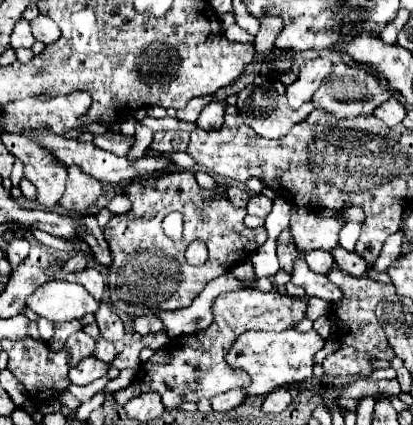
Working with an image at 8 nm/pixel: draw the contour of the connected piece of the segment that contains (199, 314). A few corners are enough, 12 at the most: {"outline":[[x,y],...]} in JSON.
{"outline":[[221,275],[185,309],[155,313],[169,337],[193,333],[213,319],[215,295],[245,289]]}

